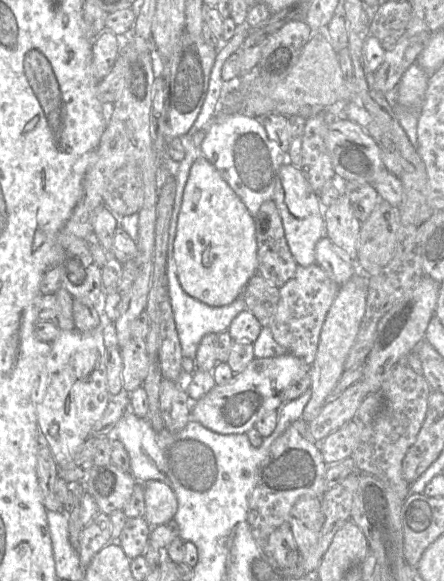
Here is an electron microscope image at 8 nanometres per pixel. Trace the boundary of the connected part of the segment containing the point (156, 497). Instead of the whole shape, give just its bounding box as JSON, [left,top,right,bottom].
[145,480,178,527]

